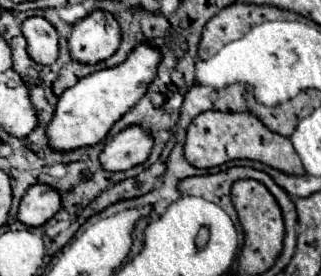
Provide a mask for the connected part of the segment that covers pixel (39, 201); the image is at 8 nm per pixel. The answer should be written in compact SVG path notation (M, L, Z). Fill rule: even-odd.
M33 185L19 205L17 219L29 227L41 227L61 209L61 195L51 185Z

